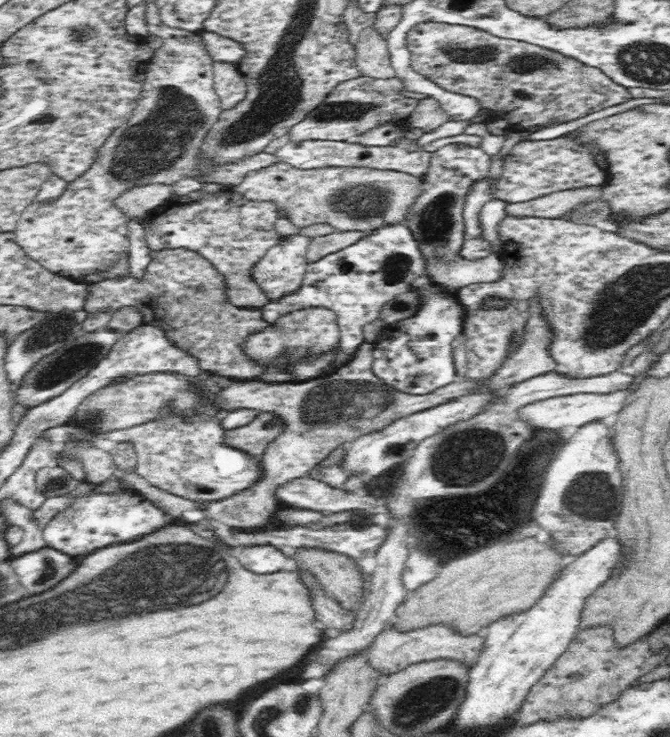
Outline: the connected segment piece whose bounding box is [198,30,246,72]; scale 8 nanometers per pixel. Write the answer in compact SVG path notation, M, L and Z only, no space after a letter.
M202 30L198 38L200 38L198 40L200 46L210 56L212 64L228 64L228 66L234 66L236 72L240 70L242 60L246 60L246 48L242 42L234 38L226 38L222 34L206 32L206 30Z

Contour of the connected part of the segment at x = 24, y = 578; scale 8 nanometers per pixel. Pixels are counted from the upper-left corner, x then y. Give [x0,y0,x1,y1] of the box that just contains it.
[12,546,76,594]

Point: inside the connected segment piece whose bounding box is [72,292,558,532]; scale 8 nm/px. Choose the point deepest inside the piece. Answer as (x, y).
(334, 410)

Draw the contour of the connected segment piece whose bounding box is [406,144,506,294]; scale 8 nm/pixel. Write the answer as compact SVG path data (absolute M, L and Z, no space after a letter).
M446 144L440 150L432 152L432 164L428 170L428 178L424 180L424 196L416 202L416 214L408 218L406 228L416 236L420 252L428 260L428 278L432 280L432 288L458 292L470 284L490 284L490 282L504 282L506 266L502 264L500 256L464 262L458 258L462 244L466 240L466 224L464 224L464 196L468 194L470 186L488 176L490 156L482 148L472 148L464 144Z

